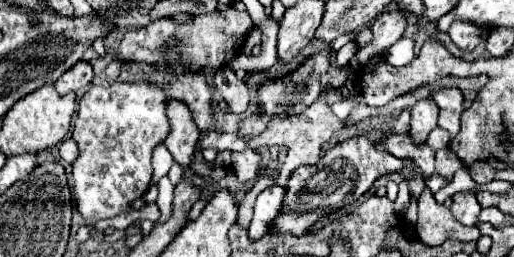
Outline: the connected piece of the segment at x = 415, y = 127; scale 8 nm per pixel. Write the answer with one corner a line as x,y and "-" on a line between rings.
433,100
417,102
411,108
411,138
417,144
423,144
429,136
429,132
437,128
437,104

